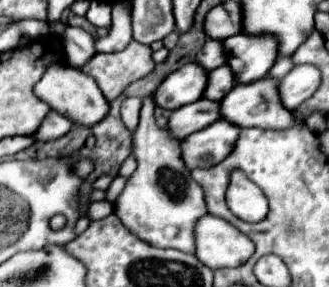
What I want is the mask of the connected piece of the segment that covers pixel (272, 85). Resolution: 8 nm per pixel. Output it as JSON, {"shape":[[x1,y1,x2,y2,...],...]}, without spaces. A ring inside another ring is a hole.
{"shape":[[263,77,257,83,235,85,221,99,221,115,239,127,259,127,259,129,287,129,293,125,293,115,281,105,281,97,277,95,277,81,271,77]]}

